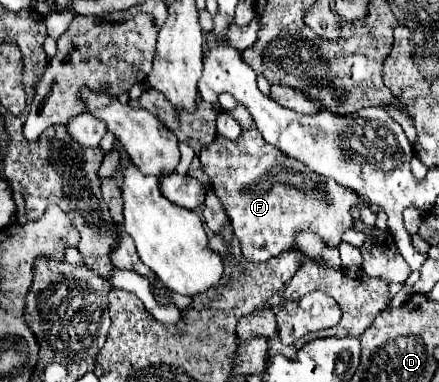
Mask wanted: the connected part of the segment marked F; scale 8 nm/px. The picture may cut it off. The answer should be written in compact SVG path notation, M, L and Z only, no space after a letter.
M257 128L245 130L235 142L217 136L201 150L199 160L241 242L243 258L249 262L267 262L285 250L297 250L295 234L303 230L311 230L331 248L339 246L341 234L351 228L349 208L353 204L365 204L353 190L333 180L291 180L289 170L309 168L277 150L277 146L267 144L257 134Z

